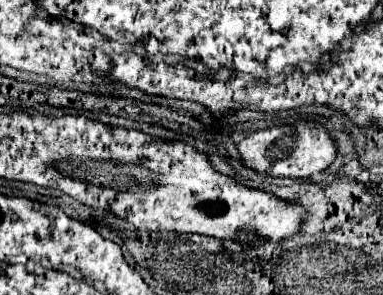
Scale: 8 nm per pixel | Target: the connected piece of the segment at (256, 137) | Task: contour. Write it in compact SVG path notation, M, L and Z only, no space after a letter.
M295 121L291 125L255 131L239 143L241 159L247 167L259 173L263 171L277 177L311 177L313 173L327 169L337 159L337 143L329 137L329 131L321 123L311 125L313 127L309 127L309 121Z

